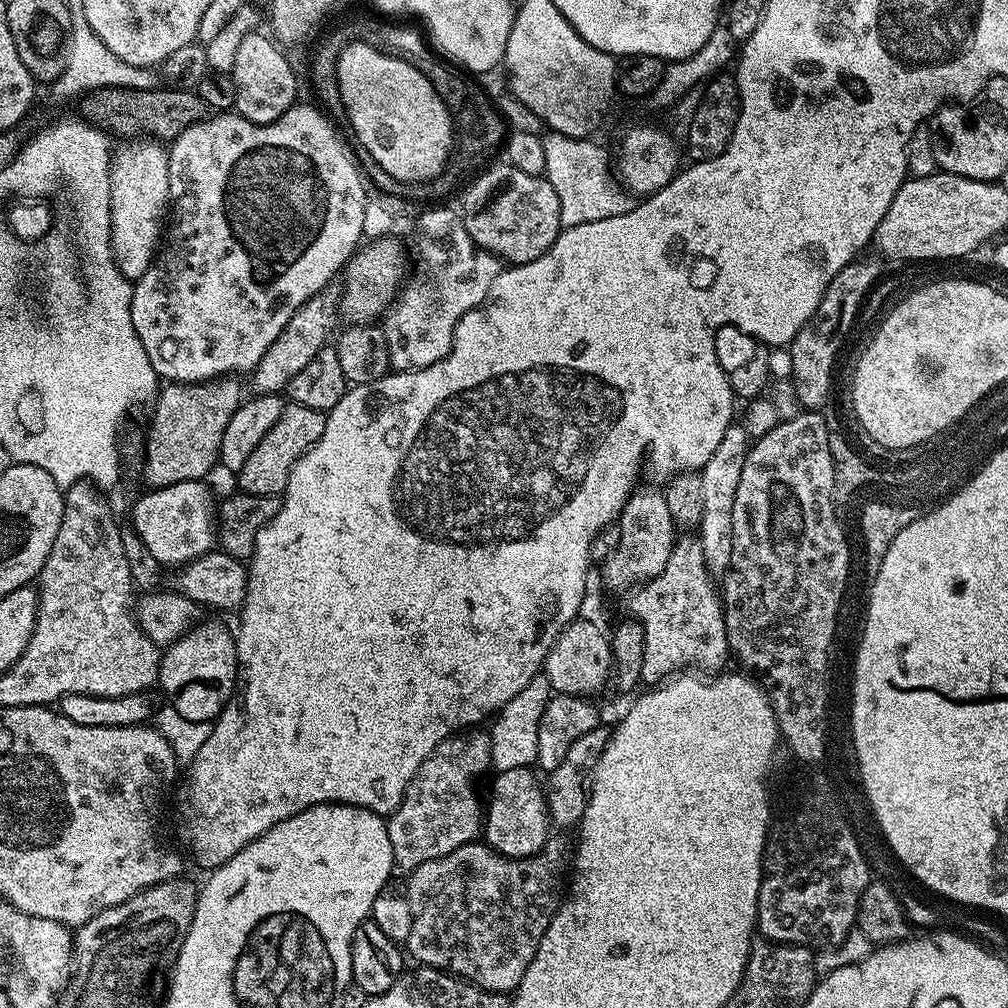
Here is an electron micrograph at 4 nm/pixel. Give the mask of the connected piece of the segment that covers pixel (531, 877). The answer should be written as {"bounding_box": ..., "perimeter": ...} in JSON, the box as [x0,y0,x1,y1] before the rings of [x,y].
{"bounding_box":[406,838,569,993],"perimeter":[[[550,838],[540,852],[523,856],[521,860],[503,856],[487,843],[473,842],[442,858],[422,862],[411,869],[409,876],[412,877],[406,880],[410,914],[414,914],[406,945],[407,955],[424,964],[425,969],[436,968],[461,980],[469,980],[488,992],[515,993],[546,934],[546,926],[550,926],[552,915],[562,903],[562,889],[566,884],[564,863],[567,860],[569,863],[569,849],[567,852],[562,841]]]}

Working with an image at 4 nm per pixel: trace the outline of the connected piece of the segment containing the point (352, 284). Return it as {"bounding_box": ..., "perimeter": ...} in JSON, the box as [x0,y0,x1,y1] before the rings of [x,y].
{"bounding_box":[338,236,400,325],"perimeter":[[[383,236],[381,240],[365,243],[352,253],[342,272],[344,293],[338,296],[338,308],[348,319],[349,325],[376,322],[383,317],[386,309],[397,299],[396,287],[400,284],[400,244],[399,239]]]}

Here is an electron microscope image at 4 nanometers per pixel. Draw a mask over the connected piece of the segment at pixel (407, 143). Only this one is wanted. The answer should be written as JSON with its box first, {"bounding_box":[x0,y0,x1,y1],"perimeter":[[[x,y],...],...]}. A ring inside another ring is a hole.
{"bounding_box":[337,42,454,182],"perimeter":[[[351,42],[340,52],[337,58],[337,84],[338,90],[341,94],[341,105],[343,115],[347,118],[348,124],[352,127],[352,132],[356,135],[354,138],[356,144],[361,144],[370,152],[371,157],[382,166],[383,170],[398,181],[401,182],[427,182],[434,179],[436,176],[445,170],[446,165],[449,163],[450,157],[453,155],[454,146],[452,150],[452,120],[454,124],[453,113],[444,104],[443,98],[436,93],[436,88],[431,82],[428,81],[425,73],[419,72],[414,66],[406,61],[399,60],[398,58],[391,57],[390,54],[384,54],[375,49],[374,46],[361,42]]]}

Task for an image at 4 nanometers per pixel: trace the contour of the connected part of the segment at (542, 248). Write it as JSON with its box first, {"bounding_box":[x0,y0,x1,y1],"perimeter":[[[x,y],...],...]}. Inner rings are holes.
{"bounding_box":[462,162,561,265],"perimeter":[[[507,162],[499,163],[490,165],[469,186],[472,201],[462,212],[464,228],[478,247],[509,265],[534,262],[554,246],[561,234],[558,194],[543,175],[526,174]]]}

